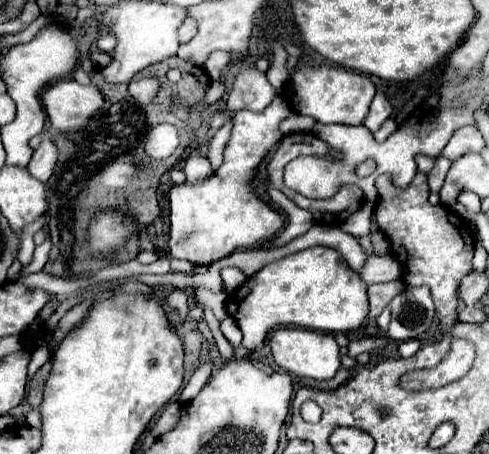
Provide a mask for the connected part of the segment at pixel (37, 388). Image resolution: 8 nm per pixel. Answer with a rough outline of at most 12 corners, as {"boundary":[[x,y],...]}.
{"boundary":[[52,357],[36,371],[28,387],[28,403],[38,407],[46,379],[52,369]]}

